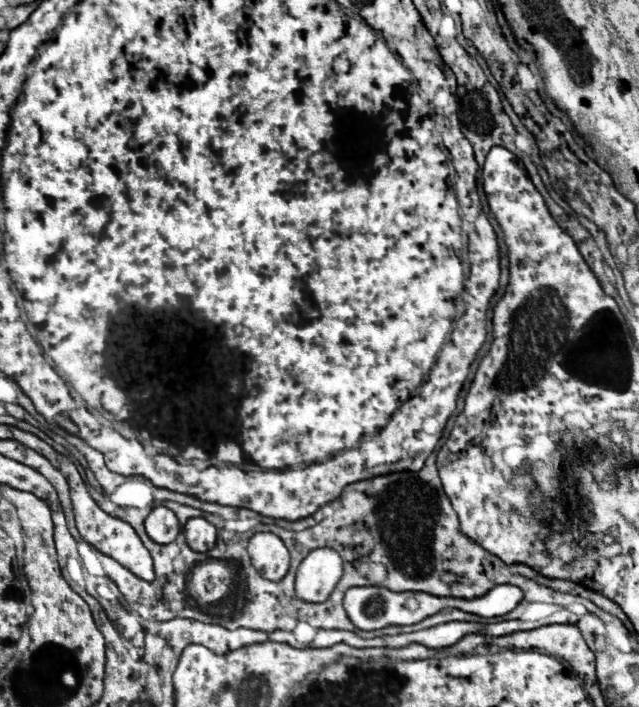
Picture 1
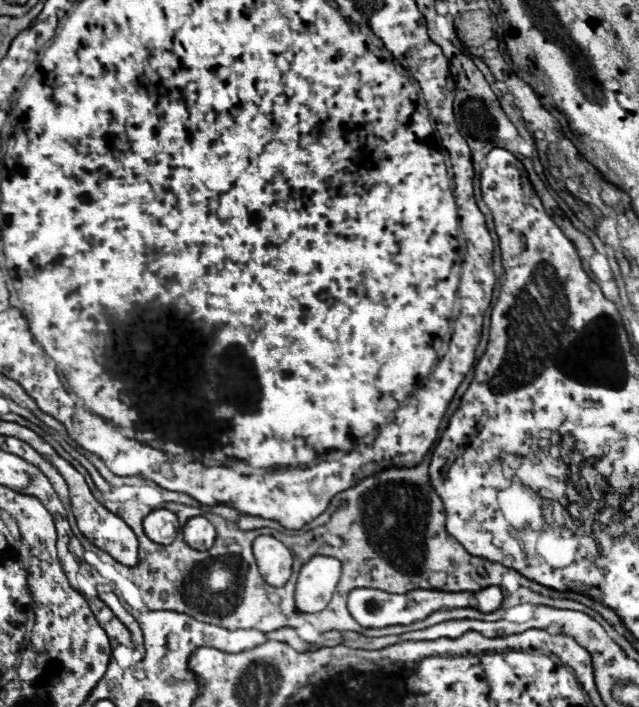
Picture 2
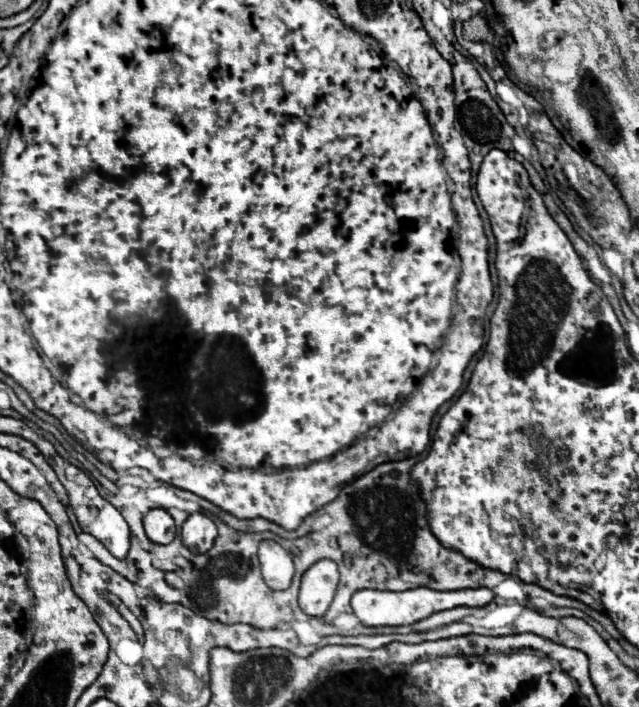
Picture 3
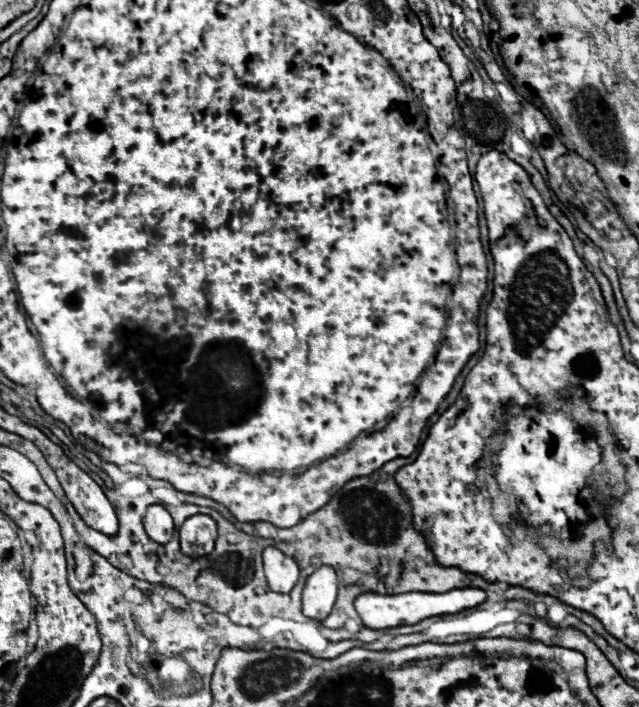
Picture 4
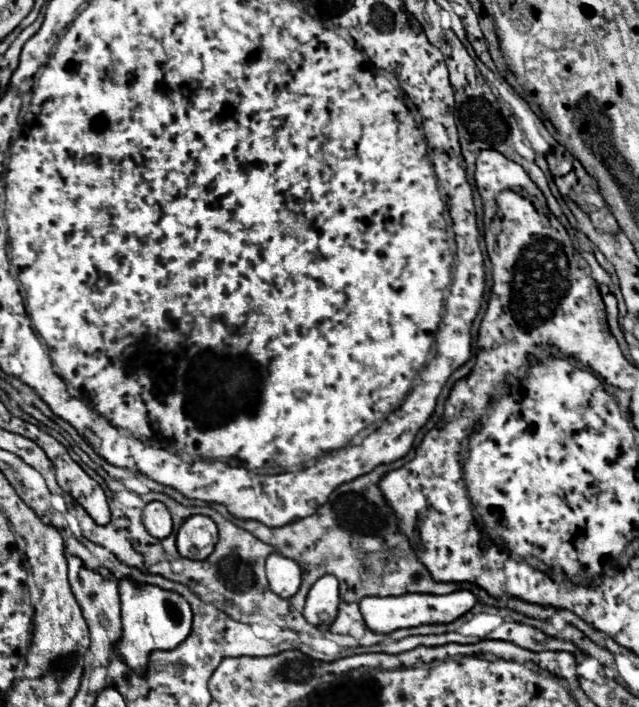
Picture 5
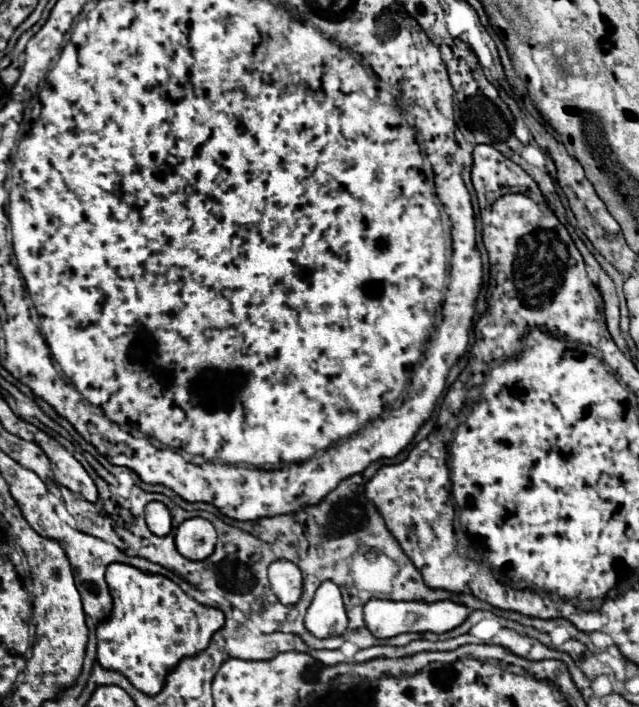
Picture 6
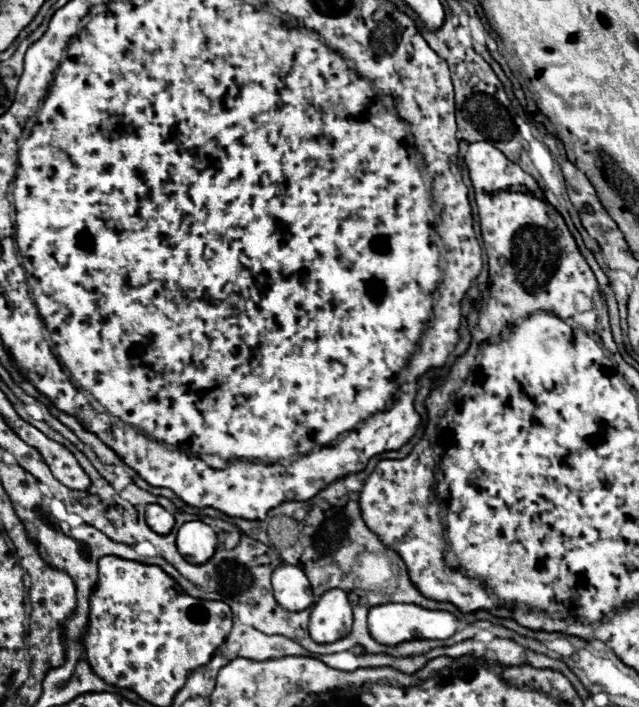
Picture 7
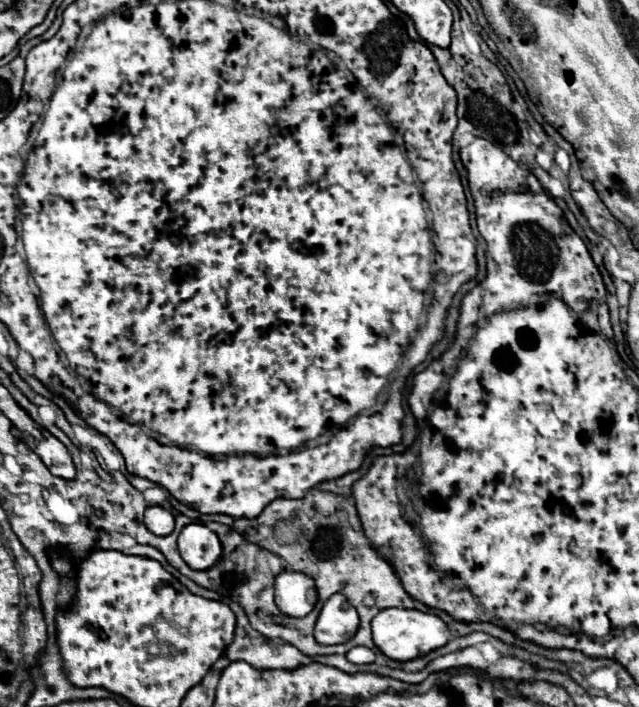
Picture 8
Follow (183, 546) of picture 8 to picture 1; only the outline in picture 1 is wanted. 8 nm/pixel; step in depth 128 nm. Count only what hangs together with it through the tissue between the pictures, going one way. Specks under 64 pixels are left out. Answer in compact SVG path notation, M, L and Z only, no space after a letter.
M190 518L184 526L184 536L194 552L208 552L216 544L216 528L206 518Z

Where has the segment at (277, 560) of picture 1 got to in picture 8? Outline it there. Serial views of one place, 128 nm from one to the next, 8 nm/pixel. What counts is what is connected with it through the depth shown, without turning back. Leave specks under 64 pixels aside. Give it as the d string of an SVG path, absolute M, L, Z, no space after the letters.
M282 572L276 576L276 606L282 614L292 618L304 618L312 612L318 594L314 580L300 572Z

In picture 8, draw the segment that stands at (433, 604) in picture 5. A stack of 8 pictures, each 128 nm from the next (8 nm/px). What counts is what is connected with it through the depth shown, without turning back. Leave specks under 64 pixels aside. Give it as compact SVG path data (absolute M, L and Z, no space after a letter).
M386 608L378 612L378 616L374 616L372 620L372 638L374 644L382 650L382 654L398 662L408 662L442 648L450 640L450 632L448 626L434 614L406 608Z

